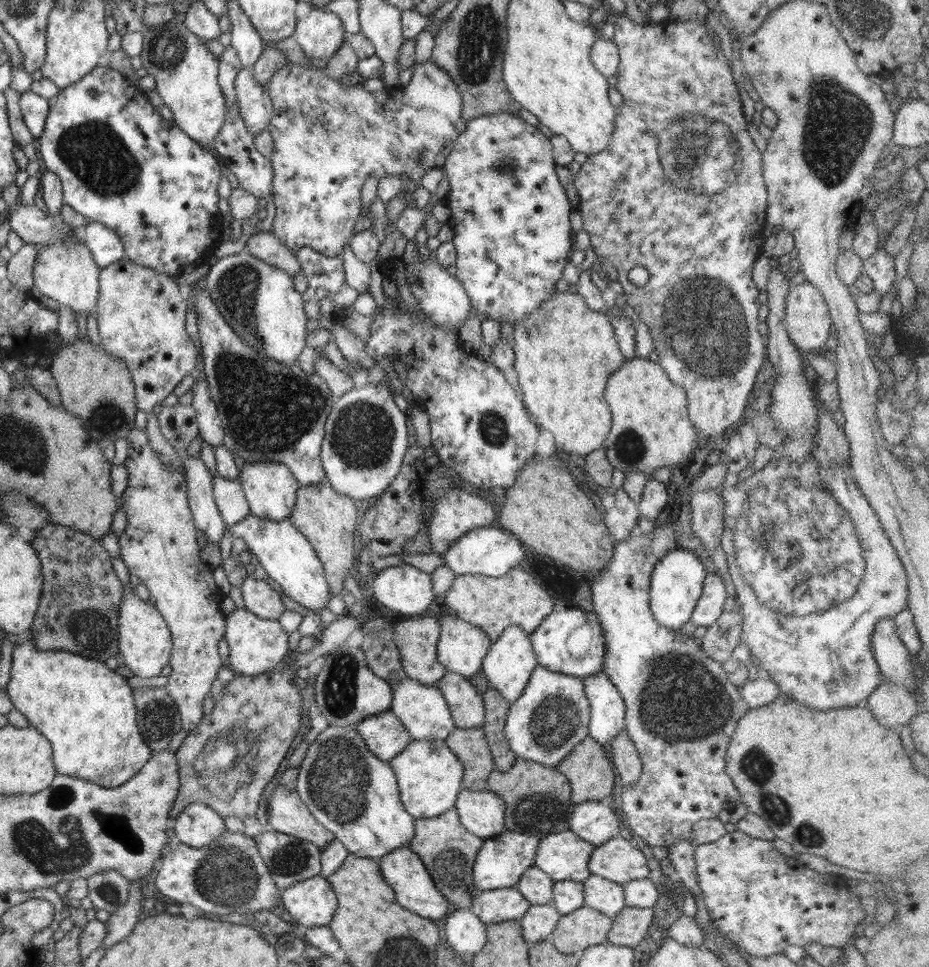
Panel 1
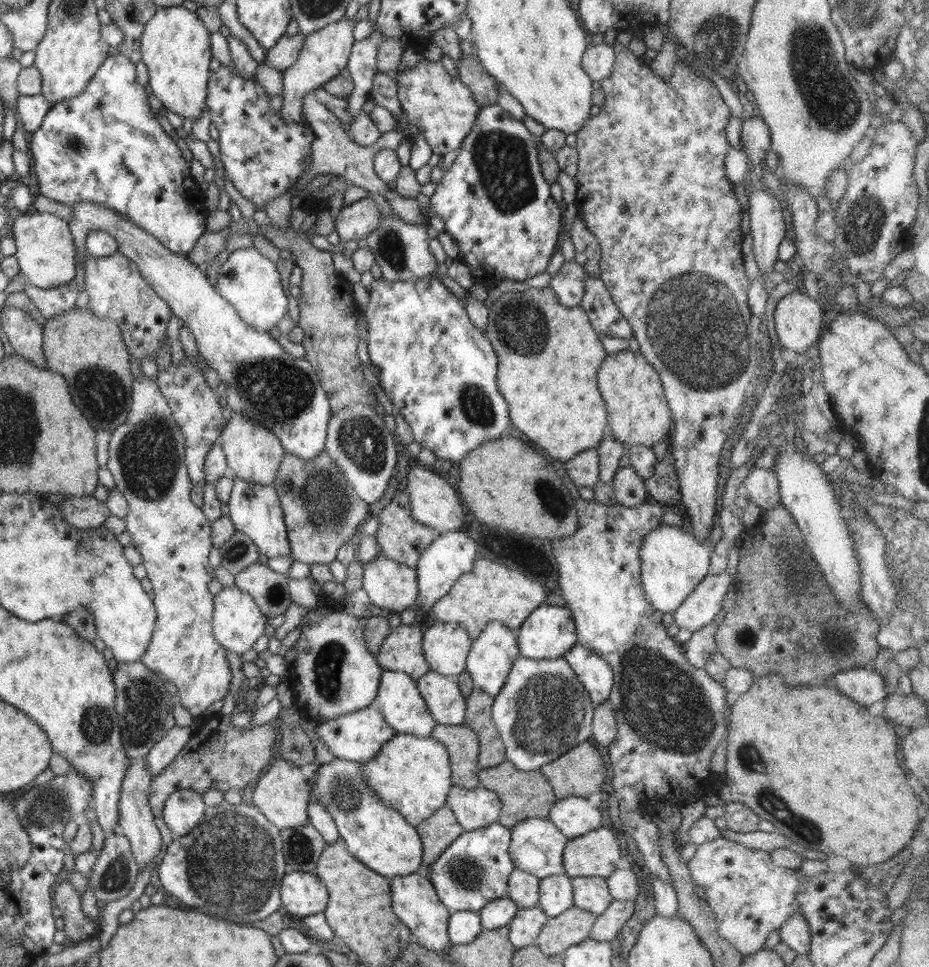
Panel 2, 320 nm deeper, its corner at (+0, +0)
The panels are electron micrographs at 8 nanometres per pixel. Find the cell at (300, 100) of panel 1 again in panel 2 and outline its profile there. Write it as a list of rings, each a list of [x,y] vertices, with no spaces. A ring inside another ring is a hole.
[[[426,58],[422,59],[414,68],[398,71],[396,79],[398,96],[404,115],[408,115],[406,118],[408,118],[412,128],[416,128],[416,135],[420,134],[426,138],[432,153],[444,156],[460,149],[464,138],[472,131],[472,126],[474,126],[479,112],[472,91],[458,77],[452,77],[445,71],[440,61],[429,61]]]

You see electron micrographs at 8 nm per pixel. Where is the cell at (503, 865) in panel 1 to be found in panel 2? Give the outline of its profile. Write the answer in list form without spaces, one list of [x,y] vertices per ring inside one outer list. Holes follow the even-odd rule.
[[[492,823],[483,829],[464,831],[438,856],[424,873],[448,910],[478,913],[491,900],[506,896],[508,879],[515,869],[509,855],[510,841],[511,828]]]

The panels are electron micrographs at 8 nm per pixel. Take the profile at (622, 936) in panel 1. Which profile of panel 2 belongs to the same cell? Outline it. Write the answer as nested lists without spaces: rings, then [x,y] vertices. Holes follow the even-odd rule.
[[[613,899],[607,909],[597,915],[596,922],[590,929],[589,937],[600,942],[610,942],[626,924],[634,909],[635,902],[633,900]]]

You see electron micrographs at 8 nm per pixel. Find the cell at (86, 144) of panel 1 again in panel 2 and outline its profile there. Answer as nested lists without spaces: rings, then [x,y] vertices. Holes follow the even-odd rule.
[[[121,51],[118,55],[108,55],[92,77],[92,80],[84,87],[84,90],[74,98],[68,98],[52,105],[40,128],[28,137],[29,153],[32,154],[34,159],[34,166],[36,167],[34,172],[38,178],[38,192],[40,192],[40,195],[70,206],[80,201],[95,202],[107,206],[115,210],[121,217],[145,230],[146,233],[151,234],[150,236],[154,236],[164,248],[176,255],[187,256],[194,249],[194,245],[198,243],[203,233],[206,232],[206,218],[209,211],[203,206],[202,195],[197,196],[190,188],[190,185],[194,183],[190,176],[191,162],[186,162],[177,142],[172,140],[164,132],[162,125],[159,124],[156,113],[149,106],[148,94],[144,86],[136,81],[135,64],[129,59],[127,52]]]

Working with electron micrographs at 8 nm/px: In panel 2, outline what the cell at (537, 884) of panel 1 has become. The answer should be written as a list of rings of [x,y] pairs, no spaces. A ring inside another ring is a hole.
[[[515,868],[508,879],[506,896],[511,898],[520,908],[538,906],[539,878]]]

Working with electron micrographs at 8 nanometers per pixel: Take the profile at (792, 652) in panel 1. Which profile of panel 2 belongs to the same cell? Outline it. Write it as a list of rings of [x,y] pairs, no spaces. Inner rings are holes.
[[[856,667],[841,670],[840,674],[832,676],[834,686],[841,693],[850,696],[858,704],[870,706],[874,702],[884,701],[887,696],[884,691],[885,678],[872,667]]]

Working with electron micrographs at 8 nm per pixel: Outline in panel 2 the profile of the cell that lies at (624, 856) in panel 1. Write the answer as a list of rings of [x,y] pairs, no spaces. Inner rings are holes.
[[[600,827],[586,834],[569,837],[563,850],[564,870],[569,877],[602,877],[607,879],[617,869],[616,862],[622,858],[616,837],[608,827]]]

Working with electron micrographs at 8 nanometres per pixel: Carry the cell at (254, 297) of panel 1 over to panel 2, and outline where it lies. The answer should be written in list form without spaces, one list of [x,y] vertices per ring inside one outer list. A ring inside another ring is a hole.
[[[244,248],[232,252],[219,268],[216,290],[225,298],[252,328],[268,333],[285,316],[288,299],[281,285],[280,273],[272,262],[254,248]]]

